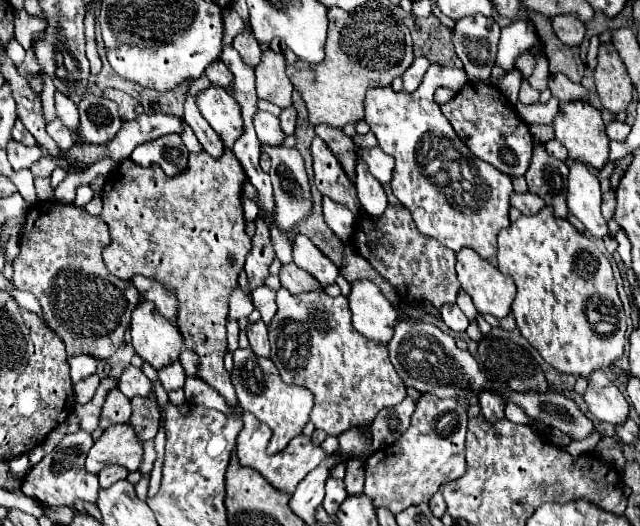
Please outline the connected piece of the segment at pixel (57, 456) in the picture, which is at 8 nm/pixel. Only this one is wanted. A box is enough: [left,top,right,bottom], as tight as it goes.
[23,431,99,507]

